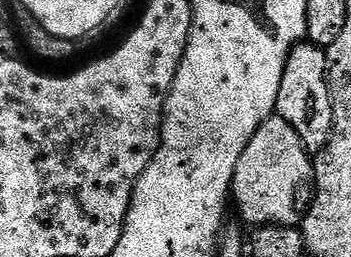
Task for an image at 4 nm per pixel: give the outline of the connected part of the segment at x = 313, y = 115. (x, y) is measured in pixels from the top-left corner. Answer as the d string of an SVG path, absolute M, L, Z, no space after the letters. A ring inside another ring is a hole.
M298 42L285 60L283 80L279 82L276 115L282 116L299 134L310 154L320 154L333 135L333 103L329 93L329 62L324 48L308 42Z

